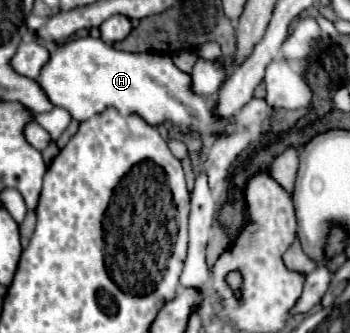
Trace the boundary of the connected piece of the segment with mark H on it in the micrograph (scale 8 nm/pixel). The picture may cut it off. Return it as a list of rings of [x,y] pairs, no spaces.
[[[78,37],[78,39],[64,43],[64,45],[58,45],[50,53],[48,63],[42,67],[40,77],[38,77],[38,85],[42,87],[42,91],[46,93],[46,97],[50,99],[52,105],[68,109],[70,115],[78,121],[86,121],[106,107],[116,107],[124,115],[136,113],[136,115],[144,117],[144,121],[148,121],[150,125],[172,121],[174,129],[192,131],[194,135],[202,135],[206,131],[220,131],[226,125],[226,121],[216,119],[216,115],[212,113],[214,101],[208,101],[206,97],[194,95],[190,91],[188,73],[180,71],[168,55],[162,55],[162,53],[126,53],[126,51],[112,49],[112,45],[104,43],[102,39],[94,39],[94,37]]]

